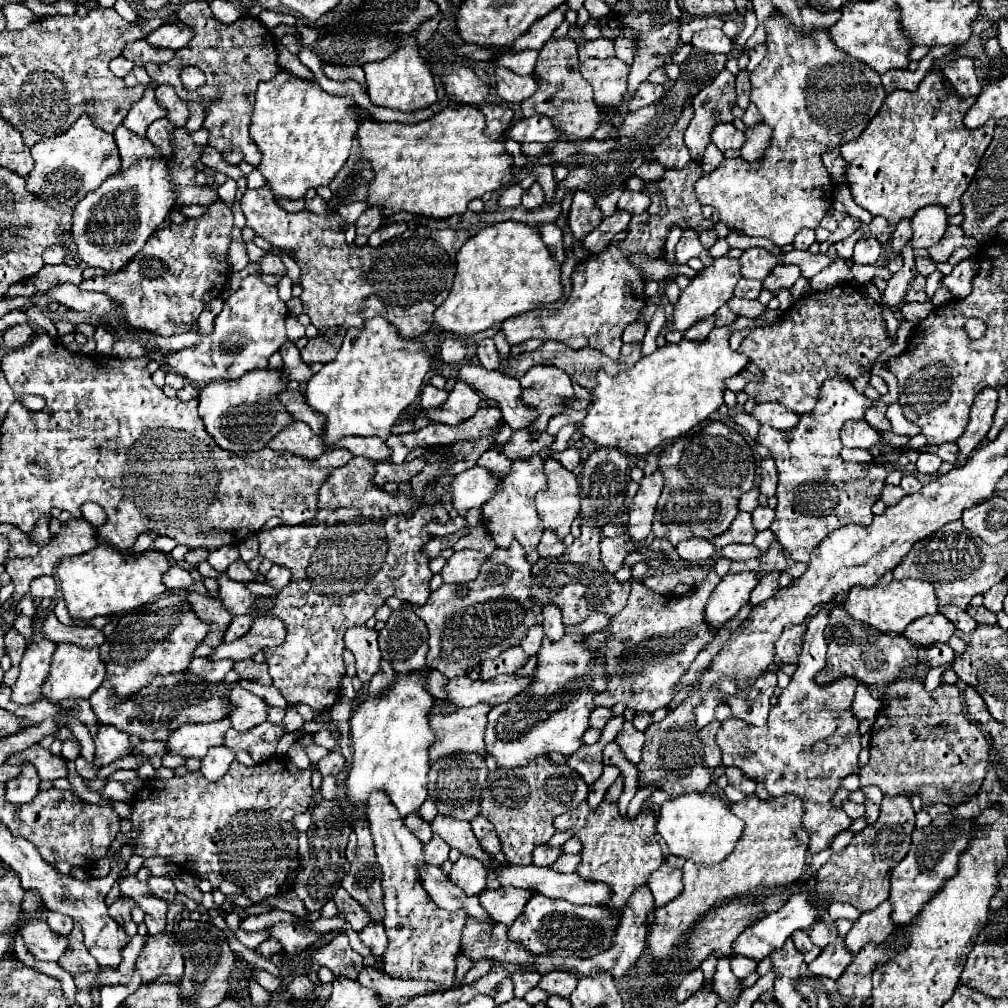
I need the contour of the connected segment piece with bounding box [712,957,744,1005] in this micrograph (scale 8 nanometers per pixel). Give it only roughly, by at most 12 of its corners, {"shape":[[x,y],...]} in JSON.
{"shape":[[722,957],[712,981],[714,993],[736,1003],[742,993],[740,979],[730,969],[730,959]]}

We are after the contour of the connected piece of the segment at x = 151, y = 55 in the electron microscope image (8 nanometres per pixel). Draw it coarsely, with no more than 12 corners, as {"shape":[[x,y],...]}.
{"shape":[[144,39],[124,45],[122,57],[135,63],[166,63],[172,49],[158,49]]}

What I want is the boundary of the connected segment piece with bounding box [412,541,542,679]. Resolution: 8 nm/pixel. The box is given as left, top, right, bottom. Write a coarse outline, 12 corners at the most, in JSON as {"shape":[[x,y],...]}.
{"shape":[[518,541],[412,605],[452,679],[518,645],[542,609]]}

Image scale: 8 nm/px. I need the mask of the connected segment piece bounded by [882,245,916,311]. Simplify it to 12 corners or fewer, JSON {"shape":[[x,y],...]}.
{"shape":[[910,245],[902,249],[904,267],[888,281],[882,303],[896,311],[916,277]]}

